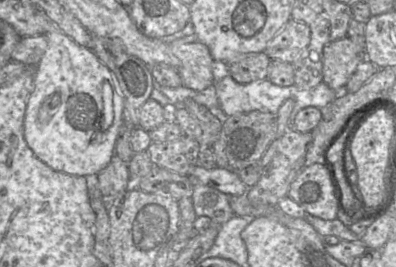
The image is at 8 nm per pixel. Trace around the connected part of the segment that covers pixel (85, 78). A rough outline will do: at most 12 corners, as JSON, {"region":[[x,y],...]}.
{"region":[[47,20],[24,140],[51,169],[95,178],[123,98],[88,47]]}

